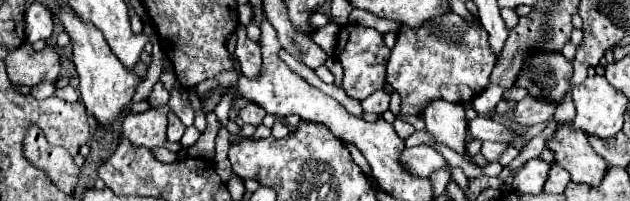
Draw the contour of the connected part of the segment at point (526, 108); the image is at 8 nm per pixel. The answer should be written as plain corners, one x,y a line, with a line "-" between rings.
524,97
522,101
516,103
512,119
522,125
522,127
532,127
544,121
552,121
552,115
556,111
554,103
542,103
532,97

